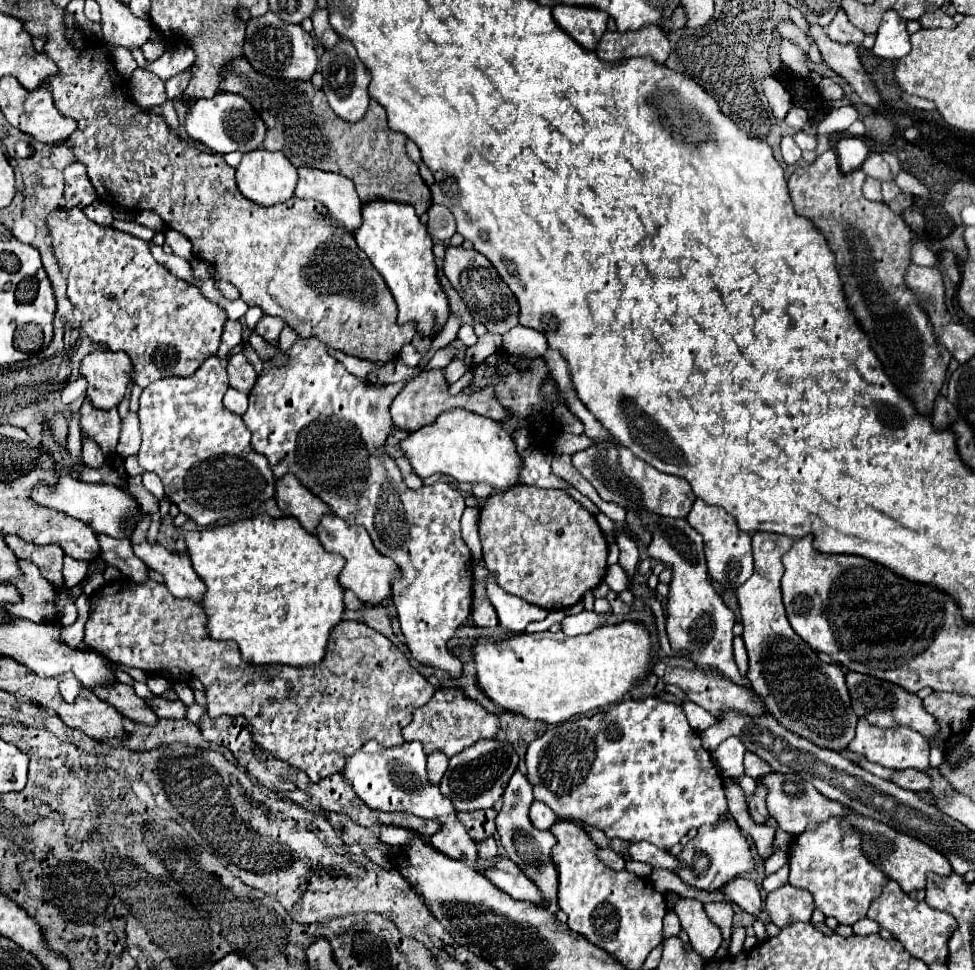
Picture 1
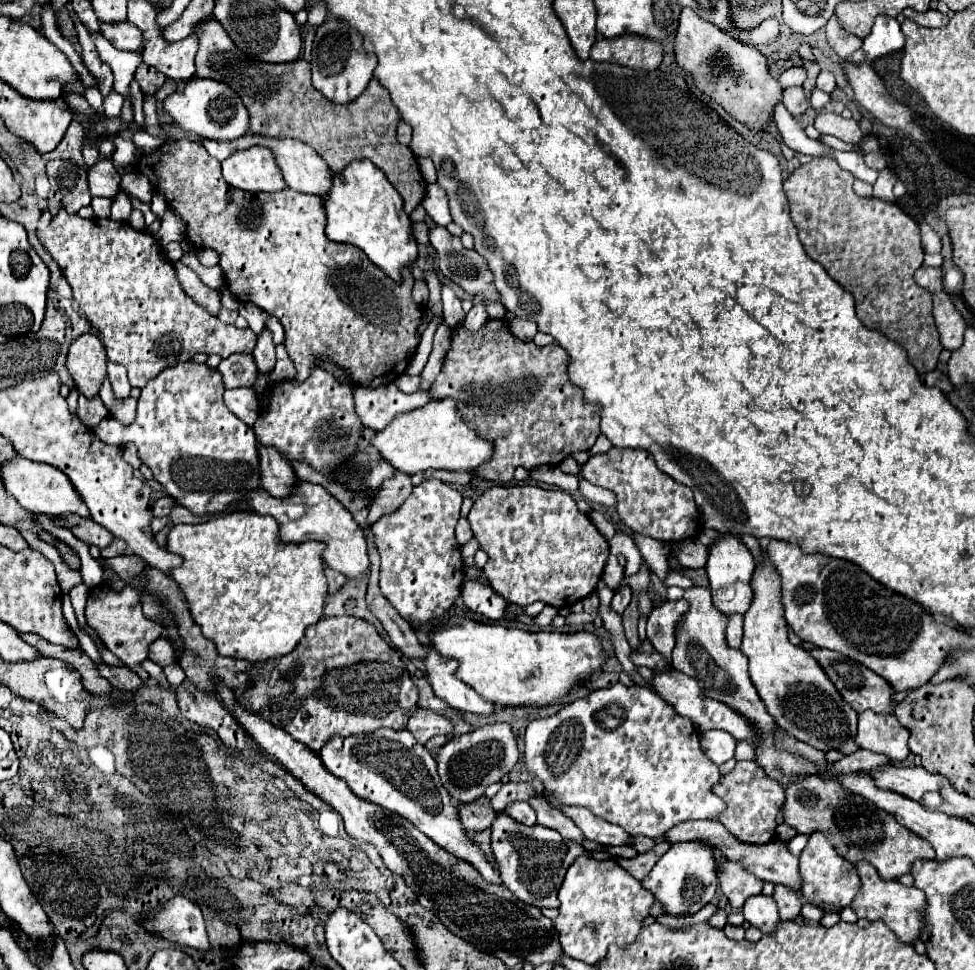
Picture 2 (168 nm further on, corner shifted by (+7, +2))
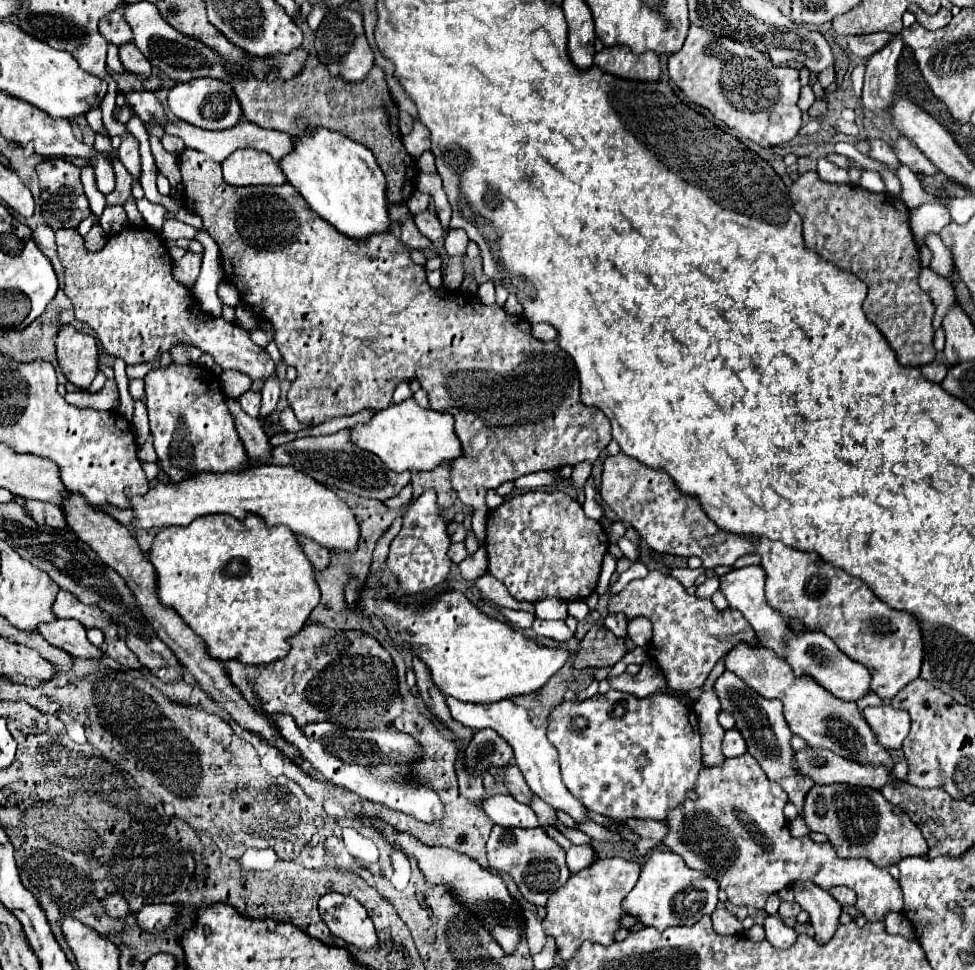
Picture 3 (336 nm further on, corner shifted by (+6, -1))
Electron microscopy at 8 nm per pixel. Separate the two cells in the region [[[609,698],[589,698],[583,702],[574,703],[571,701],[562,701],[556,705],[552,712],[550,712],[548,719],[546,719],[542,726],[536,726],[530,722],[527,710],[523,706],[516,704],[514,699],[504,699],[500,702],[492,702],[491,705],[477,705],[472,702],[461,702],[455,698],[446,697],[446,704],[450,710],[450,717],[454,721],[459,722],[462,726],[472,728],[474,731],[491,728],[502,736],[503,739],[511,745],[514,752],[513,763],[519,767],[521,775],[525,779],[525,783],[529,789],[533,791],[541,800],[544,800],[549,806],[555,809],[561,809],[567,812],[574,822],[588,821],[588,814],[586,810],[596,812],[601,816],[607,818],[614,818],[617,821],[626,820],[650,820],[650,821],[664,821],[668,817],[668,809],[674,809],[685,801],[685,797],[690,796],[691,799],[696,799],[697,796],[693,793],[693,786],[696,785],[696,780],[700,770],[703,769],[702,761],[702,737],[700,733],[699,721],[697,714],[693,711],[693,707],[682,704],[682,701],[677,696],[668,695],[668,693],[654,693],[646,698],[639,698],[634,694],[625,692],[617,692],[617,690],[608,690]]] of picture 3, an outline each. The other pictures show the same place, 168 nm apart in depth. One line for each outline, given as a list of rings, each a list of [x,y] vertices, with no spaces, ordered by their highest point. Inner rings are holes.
[[[617,690],[608,691],[609,698],[589,698],[577,704],[562,701],[548,716],[547,738],[557,750],[565,787],[586,810],[601,816],[617,821],[664,821],[668,809],[681,805],[685,797],[697,798],[692,788],[704,767],[697,714],[693,707],[666,692],[639,698]]]
[[[446,697],[446,704],[450,710],[450,717],[454,721],[459,722],[462,726],[472,728],[474,731],[491,728],[511,745],[514,752],[513,763],[519,767],[529,789],[541,800],[555,809],[567,812],[574,822],[588,821],[585,806],[569,793],[562,780],[557,750],[547,738],[548,719],[543,722],[542,726],[534,725],[530,722],[527,710],[516,704],[514,699],[492,702],[491,705],[486,706]]]

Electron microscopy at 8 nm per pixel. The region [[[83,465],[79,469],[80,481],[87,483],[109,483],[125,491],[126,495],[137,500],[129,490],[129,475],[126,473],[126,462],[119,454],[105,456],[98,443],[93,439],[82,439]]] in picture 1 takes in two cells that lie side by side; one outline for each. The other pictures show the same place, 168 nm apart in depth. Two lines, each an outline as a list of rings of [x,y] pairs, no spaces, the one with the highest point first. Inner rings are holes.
[[[83,437],[82,440],[83,463],[91,467],[91,469],[101,467],[101,465],[105,463],[105,455],[102,453],[102,450],[100,449],[98,443],[96,443],[96,441],[93,439],[87,437]]]
[[[113,453],[105,456],[105,463],[99,468],[87,466],[85,463],[79,469],[80,481],[87,483],[109,483],[119,489],[125,491],[126,495],[137,500],[137,495],[134,495],[129,490],[129,475],[126,473],[126,462],[119,454]]]

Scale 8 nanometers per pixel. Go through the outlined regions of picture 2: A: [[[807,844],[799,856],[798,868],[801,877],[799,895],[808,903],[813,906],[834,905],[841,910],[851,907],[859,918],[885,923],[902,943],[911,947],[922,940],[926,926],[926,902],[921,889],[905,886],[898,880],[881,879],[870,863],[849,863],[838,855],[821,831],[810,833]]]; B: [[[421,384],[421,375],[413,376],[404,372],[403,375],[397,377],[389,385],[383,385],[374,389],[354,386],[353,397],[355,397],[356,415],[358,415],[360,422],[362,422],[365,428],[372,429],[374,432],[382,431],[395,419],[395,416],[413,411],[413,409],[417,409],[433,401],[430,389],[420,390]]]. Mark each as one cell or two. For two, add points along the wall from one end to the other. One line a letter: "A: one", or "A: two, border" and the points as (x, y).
A: two, border (855, 864), (856, 873), (860, 879), (860, 886), (850, 906)
B: two, border (392, 382), (407, 393), (419, 390)

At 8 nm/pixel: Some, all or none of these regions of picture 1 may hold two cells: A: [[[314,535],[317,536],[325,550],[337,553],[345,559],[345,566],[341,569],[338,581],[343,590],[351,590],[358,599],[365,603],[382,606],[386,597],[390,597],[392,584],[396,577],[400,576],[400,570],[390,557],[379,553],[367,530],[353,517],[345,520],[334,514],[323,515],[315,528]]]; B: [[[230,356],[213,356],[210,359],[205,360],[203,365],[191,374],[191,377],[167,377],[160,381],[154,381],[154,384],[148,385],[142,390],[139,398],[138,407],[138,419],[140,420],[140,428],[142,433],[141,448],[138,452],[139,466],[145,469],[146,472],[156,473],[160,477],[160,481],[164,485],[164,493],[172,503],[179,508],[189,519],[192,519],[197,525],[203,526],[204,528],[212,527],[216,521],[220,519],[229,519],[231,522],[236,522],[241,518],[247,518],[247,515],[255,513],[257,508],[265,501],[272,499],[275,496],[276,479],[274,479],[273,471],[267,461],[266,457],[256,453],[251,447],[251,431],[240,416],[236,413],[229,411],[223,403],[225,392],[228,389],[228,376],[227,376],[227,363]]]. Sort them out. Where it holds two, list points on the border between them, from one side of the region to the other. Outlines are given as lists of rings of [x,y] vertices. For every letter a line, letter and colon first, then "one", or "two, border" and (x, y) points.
A: one
B: one

